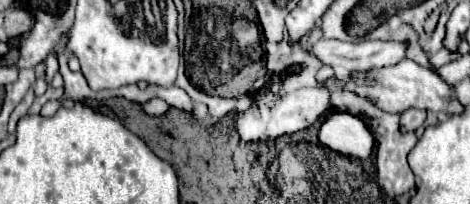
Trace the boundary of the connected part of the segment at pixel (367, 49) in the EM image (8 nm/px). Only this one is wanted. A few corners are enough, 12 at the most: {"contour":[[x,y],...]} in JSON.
{"contour":[[320,39],[312,47],[334,67],[336,79],[352,71],[396,65],[408,41],[360,43]]}

